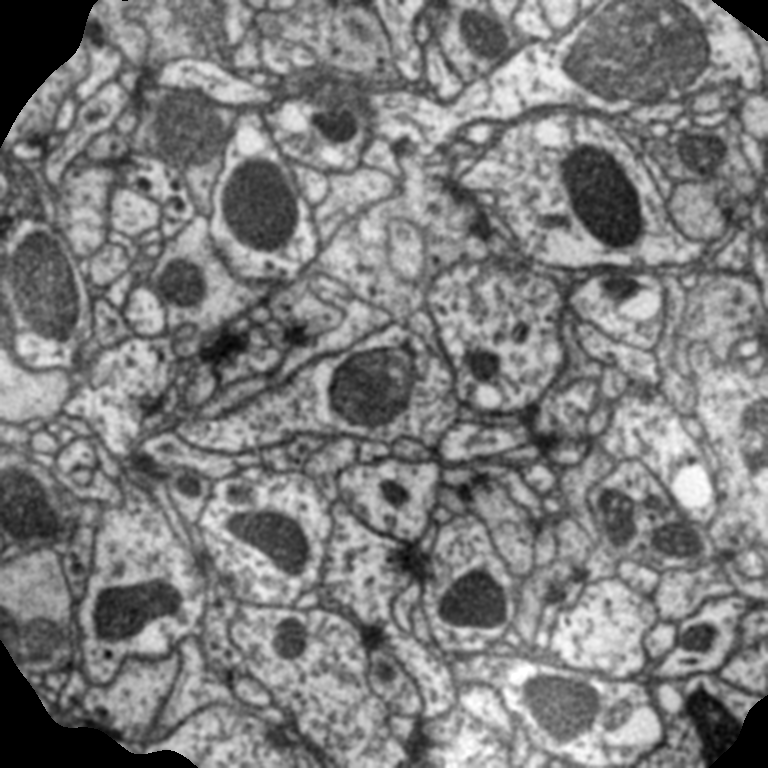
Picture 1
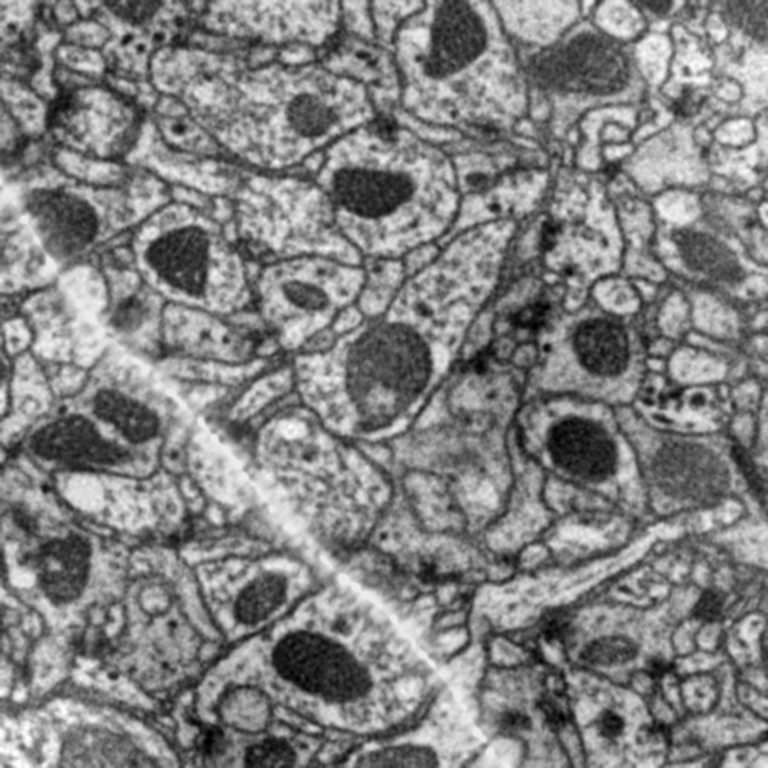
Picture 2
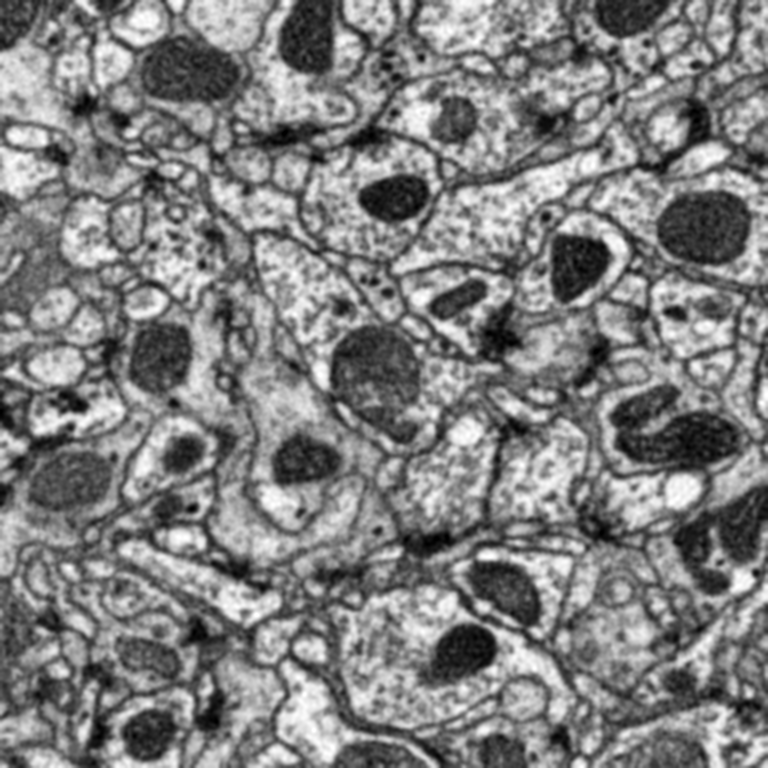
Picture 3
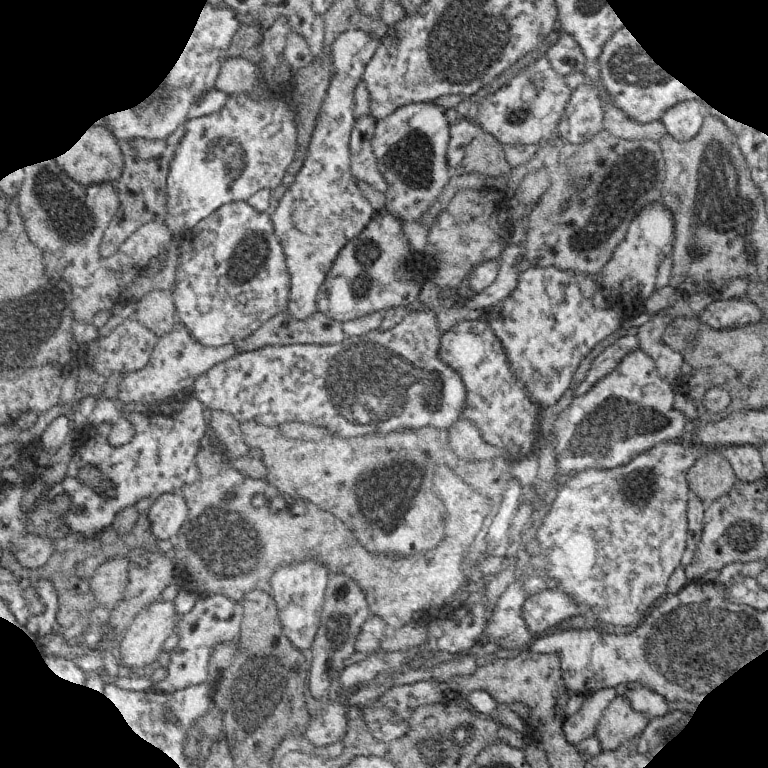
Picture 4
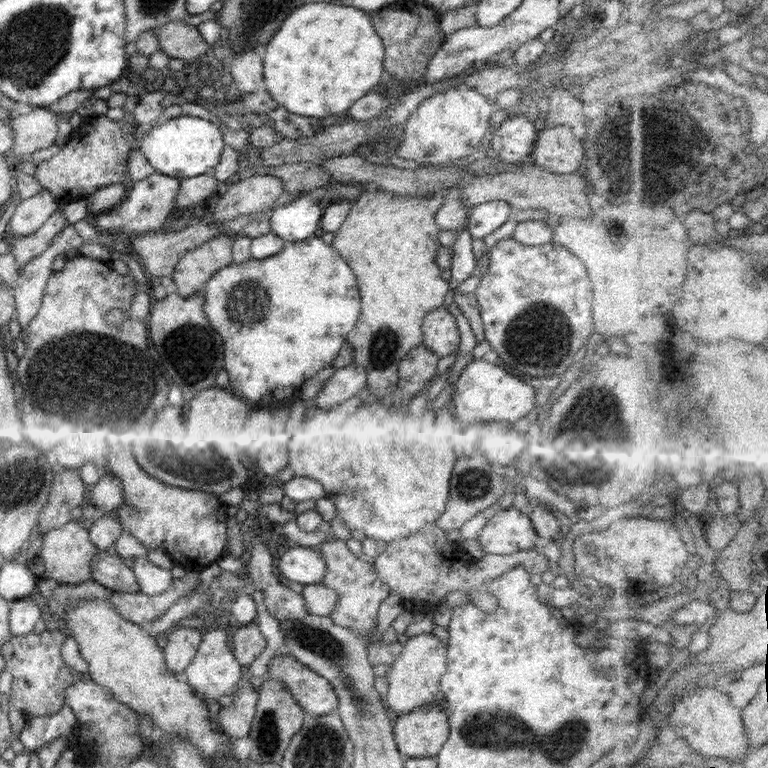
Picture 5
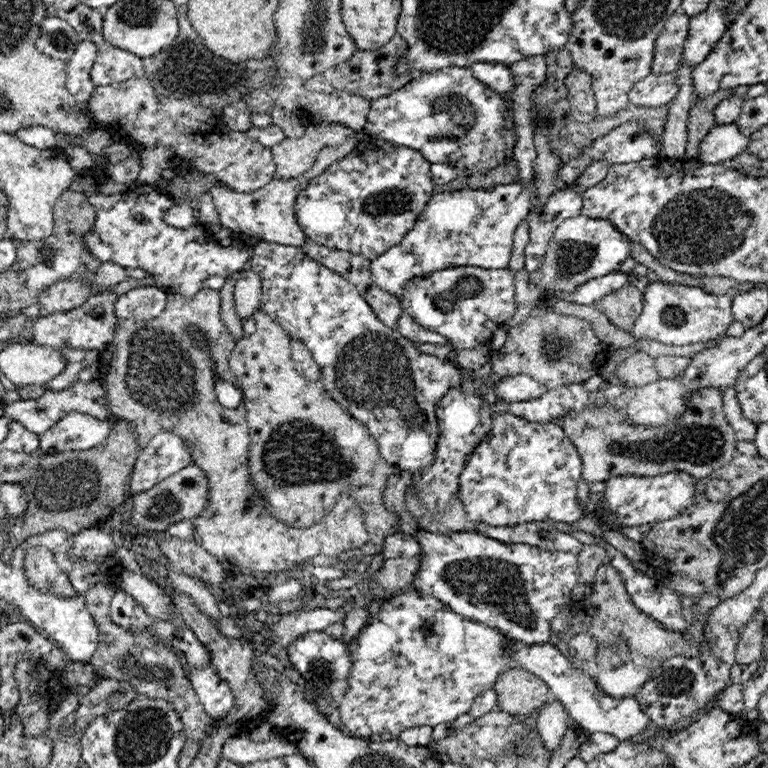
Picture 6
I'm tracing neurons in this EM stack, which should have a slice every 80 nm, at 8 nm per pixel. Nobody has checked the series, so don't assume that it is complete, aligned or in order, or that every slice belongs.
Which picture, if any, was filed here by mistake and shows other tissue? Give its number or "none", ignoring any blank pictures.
5

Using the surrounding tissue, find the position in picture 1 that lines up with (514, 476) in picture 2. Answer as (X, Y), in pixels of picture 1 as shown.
(332, 226)

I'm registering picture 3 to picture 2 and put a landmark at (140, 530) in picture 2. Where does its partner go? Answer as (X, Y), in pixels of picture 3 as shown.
(632, 525)

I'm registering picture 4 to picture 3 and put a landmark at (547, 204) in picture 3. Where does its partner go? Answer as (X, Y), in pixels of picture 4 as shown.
(350, 143)

